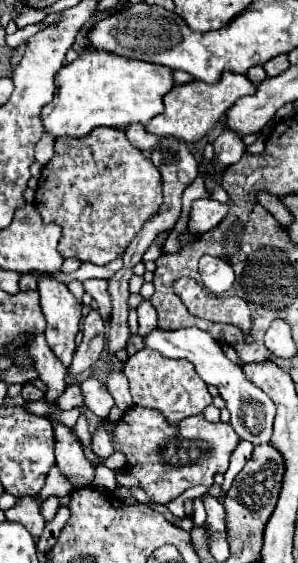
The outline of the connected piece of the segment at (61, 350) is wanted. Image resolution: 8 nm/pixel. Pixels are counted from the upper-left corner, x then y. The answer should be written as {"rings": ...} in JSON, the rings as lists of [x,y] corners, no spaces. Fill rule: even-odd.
{"rings":[[[44,274],[38,280],[40,304],[46,316],[46,342],[50,344],[52,352],[62,360],[64,366],[70,366],[74,354],[74,338],[78,334],[80,318],[82,318],[82,304],[74,298],[68,286],[56,278]]]}

